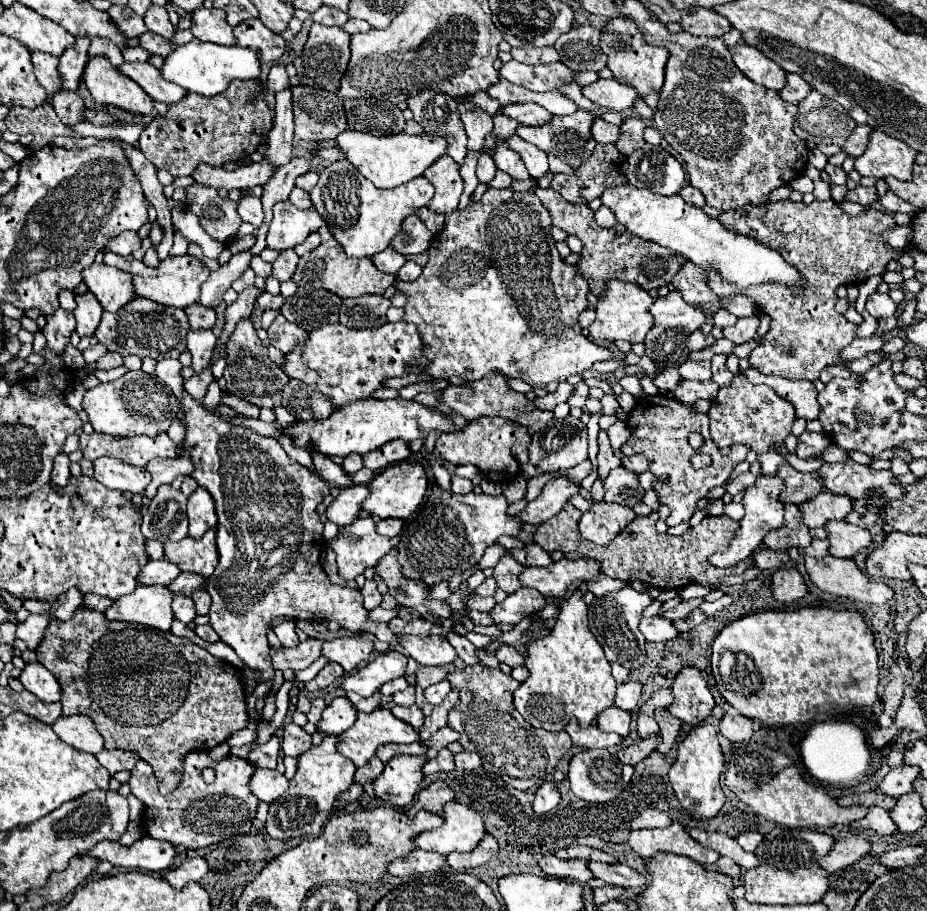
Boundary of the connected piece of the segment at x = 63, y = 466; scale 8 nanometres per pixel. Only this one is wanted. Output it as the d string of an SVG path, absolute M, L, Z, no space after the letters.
M61 454L61 456L57 456L57 460L53 464L51 482L55 482L57 486L67 486L69 484L69 478L71 478L71 472L69 472L69 456L67 454Z

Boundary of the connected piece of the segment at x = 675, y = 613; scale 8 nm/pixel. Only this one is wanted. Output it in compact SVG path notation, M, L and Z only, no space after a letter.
M693 598L693 600L683 600L679 606L675 606L673 610L667 610L663 612L661 616L663 618L669 618L669 620L677 620L677 618L685 618L687 614L691 614L691 610L699 608L699 604L703 604L705 600L703 598Z

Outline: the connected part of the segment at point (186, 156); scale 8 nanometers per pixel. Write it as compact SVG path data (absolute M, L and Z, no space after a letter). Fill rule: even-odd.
M233 80L233 84L217 96L187 94L185 100L169 106L167 114L155 116L141 132L141 152L149 156L155 168L163 168L175 178L191 176L199 164L223 166L225 162L239 162L245 156L251 156L257 150L261 136L273 128L271 112L259 90L259 80ZM251 96L257 96L255 104L251 102Z

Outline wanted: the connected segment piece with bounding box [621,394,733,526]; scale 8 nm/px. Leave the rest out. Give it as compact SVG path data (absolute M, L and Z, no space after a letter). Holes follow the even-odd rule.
M645 396L641 398L635 408L629 412L627 424L631 428L629 440L621 446L623 454L643 454L649 460L649 470L661 480L655 490L661 498L661 504L667 504L671 508L671 516L667 518L667 526L677 526L681 522L687 522L691 514L697 508L697 502L715 486L723 486L727 478L731 476L733 464L727 460L727 454L719 450L711 436L709 436L709 418L705 414L691 412L689 404L683 404L679 400L673 400L671 396ZM689 432L701 432L705 438L705 446L701 452L707 452L713 458L713 464L703 470L693 470L689 458L697 454L689 442Z

